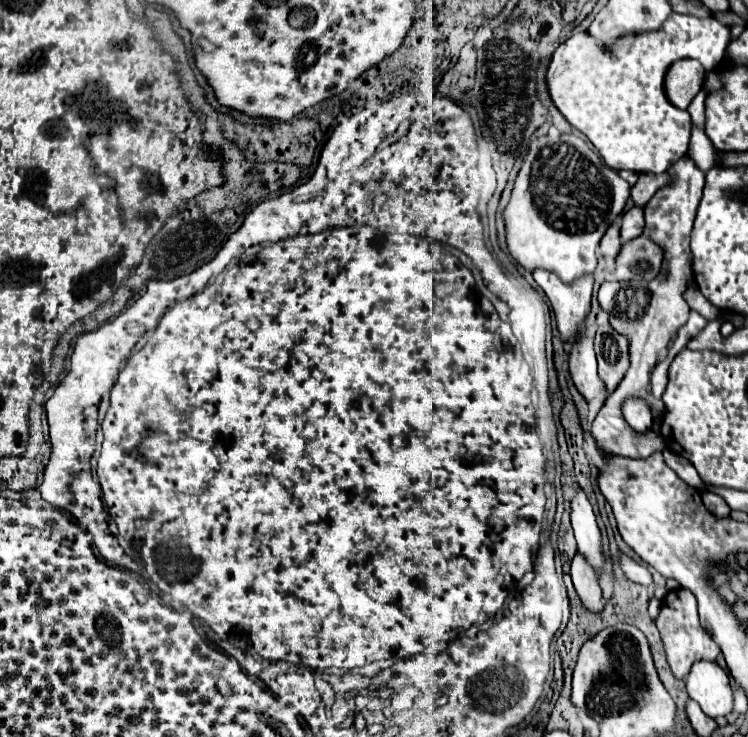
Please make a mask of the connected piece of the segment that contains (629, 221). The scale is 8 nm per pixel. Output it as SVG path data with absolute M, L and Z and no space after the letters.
M632 206L630 210L624 212L622 216L622 230L620 230L620 238L622 242L628 242L636 236L640 236L644 230L644 212L640 206Z

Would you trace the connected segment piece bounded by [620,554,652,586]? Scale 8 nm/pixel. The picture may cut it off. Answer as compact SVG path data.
M620 554L620 568L622 568L622 572L624 572L624 576L626 576L628 580L638 582L638 584L644 584L644 586L652 584L650 572L648 572L644 566L640 566L638 562L634 562L634 560L632 560L630 556L626 556L626 554Z

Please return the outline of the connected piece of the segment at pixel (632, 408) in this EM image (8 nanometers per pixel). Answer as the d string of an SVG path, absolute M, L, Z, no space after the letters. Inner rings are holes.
M638 398L626 400L622 412L624 412L624 418L626 418L626 422L630 424L632 430L642 434L642 432L652 428L652 414L650 414L650 408L644 400L638 400Z

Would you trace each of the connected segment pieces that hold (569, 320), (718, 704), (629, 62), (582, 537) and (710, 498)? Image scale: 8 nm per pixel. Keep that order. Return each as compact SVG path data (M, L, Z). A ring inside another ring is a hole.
M536 268L532 276L550 300L562 340L566 342L576 338L584 326L586 314L590 312L594 276L582 276L572 284L564 284L554 272L548 272L544 268Z
M696 662L686 678L688 696L696 700L702 712L710 718L732 712L732 688L726 670L716 662Z
M672 14L658 30L640 32L622 36L612 46L602 46L596 38L588 36L588 32L580 32L570 36L564 44L560 44L550 60L546 80L550 96L562 116L578 128L588 140L596 146L604 162L614 170L634 170L634 172L666 172L676 160L680 160L688 152L688 136L692 130L690 114L686 110L678 110L668 102L664 90L664 76L670 64L682 58L694 58L704 64L706 70L718 66L724 60L724 52L728 46L730 30L720 24L714 16L696 18L692 14Z
M578 488L572 504L570 504L570 522L572 522L572 530L578 542L578 550L580 554L592 564L592 568L596 572L600 572L602 564L604 564L604 556L602 556L602 536L596 524L596 516L592 512L592 504L588 502L586 494Z
M706 492L706 494L702 494L702 500L704 500L704 506L706 506L714 516L724 518L724 516L730 514L730 508L728 508L728 504L724 502L722 496L712 494L712 492Z

